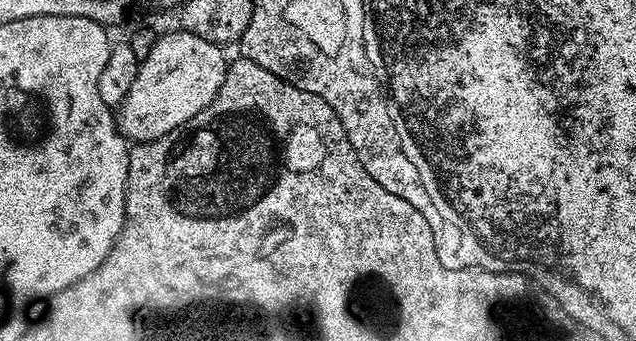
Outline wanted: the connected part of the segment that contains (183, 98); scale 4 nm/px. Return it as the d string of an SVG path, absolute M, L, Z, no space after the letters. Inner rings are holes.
M175 30L165 36L159 35L157 42L148 53L148 58L141 60L136 74L136 82L132 82L132 90L128 90L128 98L119 104L116 109L116 123L119 132L130 142L141 142L143 140L155 140L180 126L184 126L204 106L216 98L220 86L226 77L228 67L228 56L225 56L223 45L208 42L208 38L200 38L191 32Z

